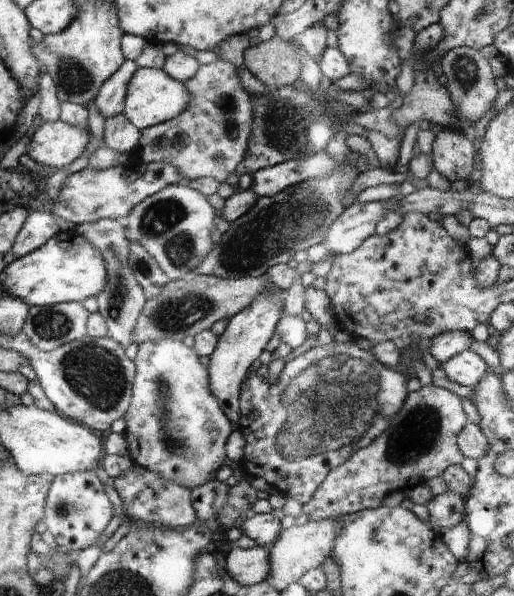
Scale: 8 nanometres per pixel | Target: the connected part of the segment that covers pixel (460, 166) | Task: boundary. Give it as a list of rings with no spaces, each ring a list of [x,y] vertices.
[[[443,128],[435,135],[431,158],[434,169],[448,181],[471,181],[476,153],[469,132],[461,134]]]

